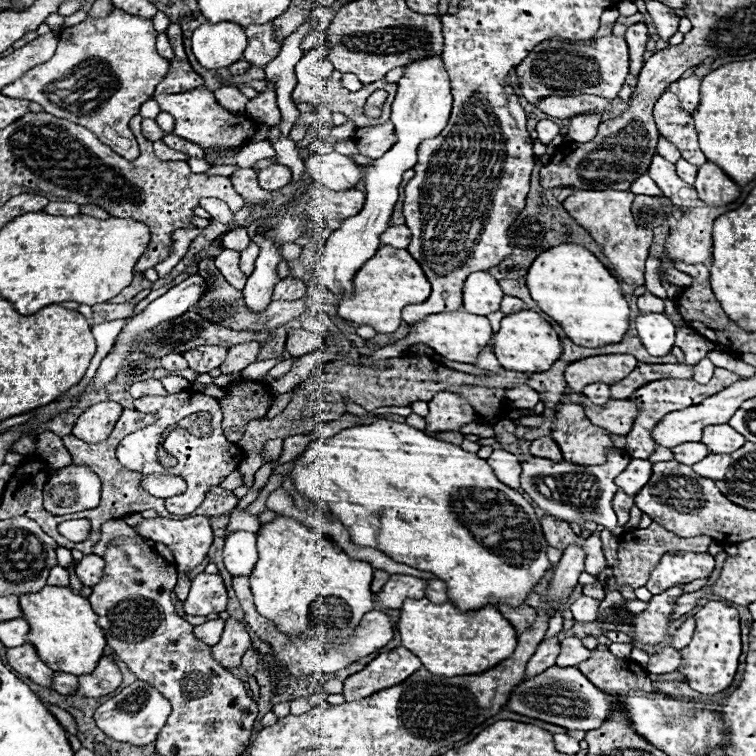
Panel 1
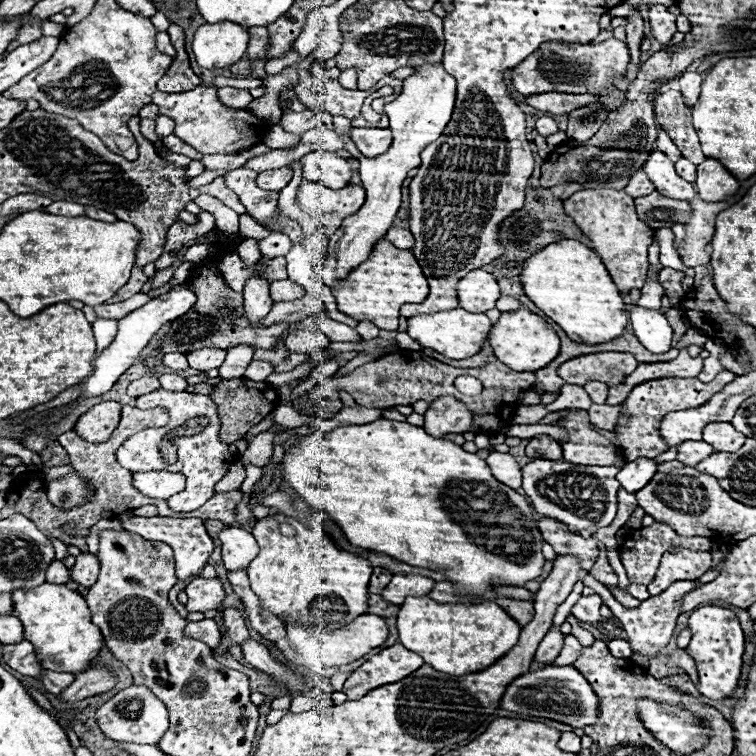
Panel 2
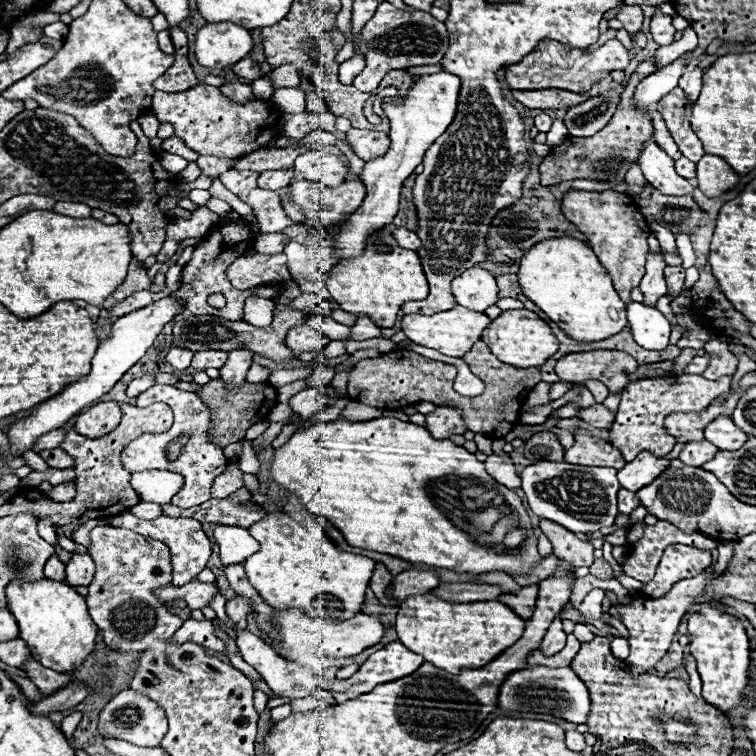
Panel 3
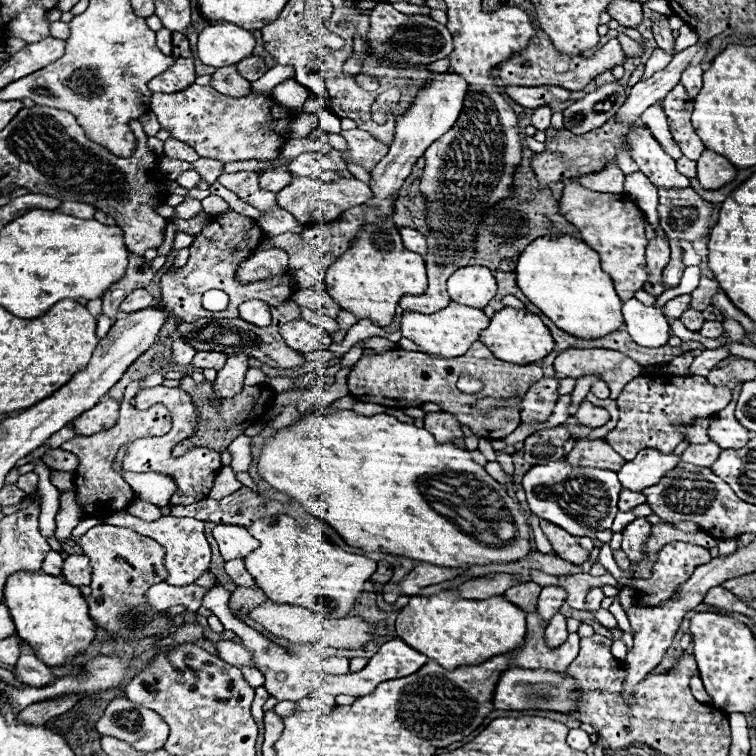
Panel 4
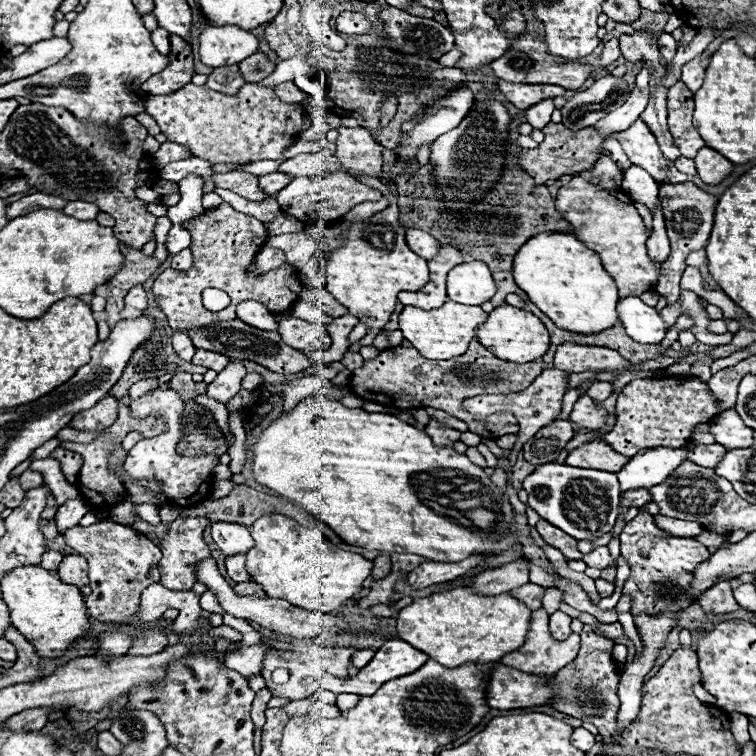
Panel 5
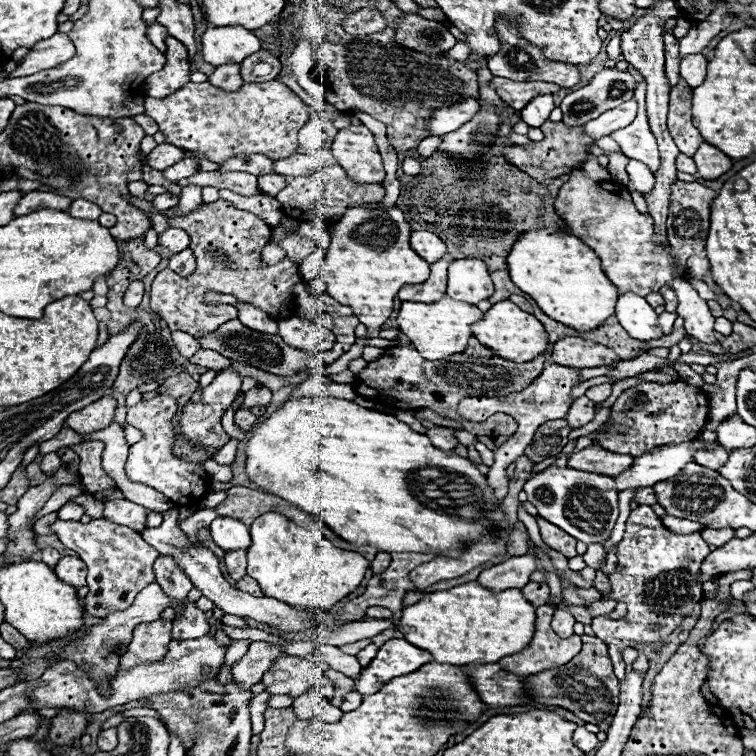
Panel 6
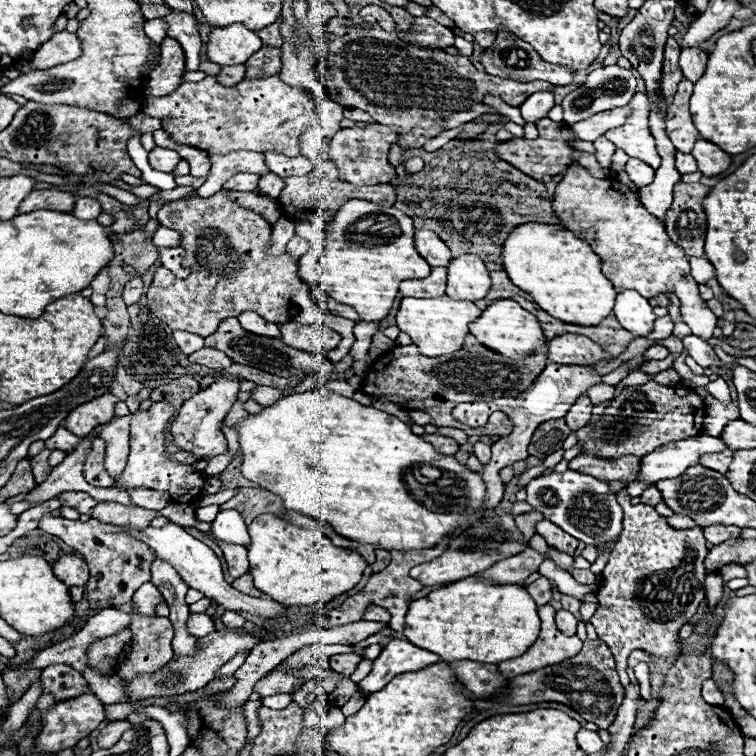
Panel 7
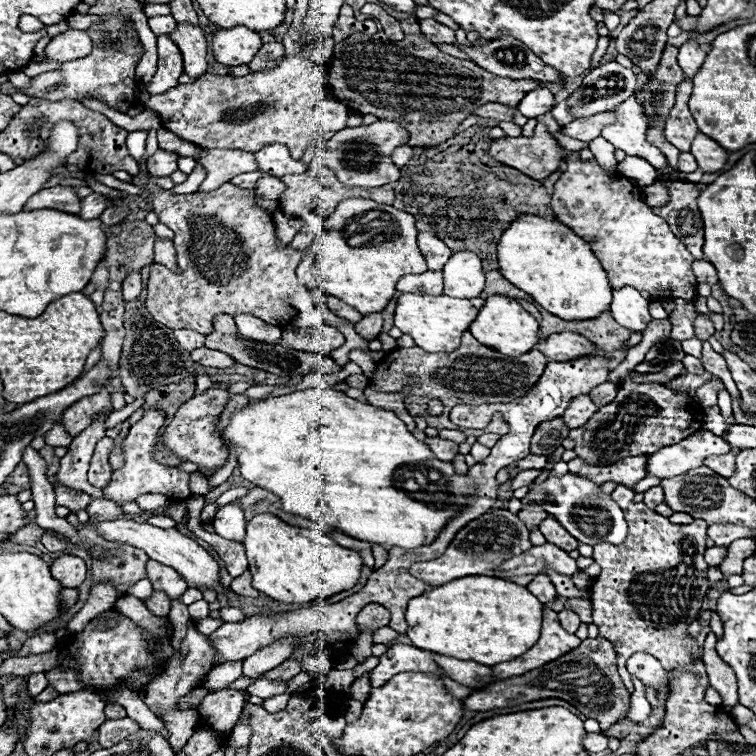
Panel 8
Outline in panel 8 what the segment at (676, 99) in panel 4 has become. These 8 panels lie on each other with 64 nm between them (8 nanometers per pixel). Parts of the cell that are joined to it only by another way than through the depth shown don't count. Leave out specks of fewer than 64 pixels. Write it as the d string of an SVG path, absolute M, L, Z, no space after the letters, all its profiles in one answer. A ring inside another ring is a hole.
M686 78L684 82L678 84L676 88L676 104L670 110L670 116L664 126L664 136L666 140L676 146L680 152L690 152L692 140L698 134L696 122L688 110L688 98L692 94L692 80Z

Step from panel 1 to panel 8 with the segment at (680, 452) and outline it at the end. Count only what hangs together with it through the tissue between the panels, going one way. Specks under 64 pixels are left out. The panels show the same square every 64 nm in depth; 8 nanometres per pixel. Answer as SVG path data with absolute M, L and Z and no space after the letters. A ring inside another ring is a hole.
M728 452L728 454L724 454L724 456L708 456L706 460L704 460L704 466L708 466L710 470L714 470L714 472L718 472L720 476L732 476L732 472L734 472L734 454L732 452Z

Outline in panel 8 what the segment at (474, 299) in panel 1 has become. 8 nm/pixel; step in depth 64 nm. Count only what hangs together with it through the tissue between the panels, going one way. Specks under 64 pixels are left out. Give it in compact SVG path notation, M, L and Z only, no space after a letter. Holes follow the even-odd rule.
M462 250L444 266L444 294L452 298L478 298L486 286L482 262L474 252Z

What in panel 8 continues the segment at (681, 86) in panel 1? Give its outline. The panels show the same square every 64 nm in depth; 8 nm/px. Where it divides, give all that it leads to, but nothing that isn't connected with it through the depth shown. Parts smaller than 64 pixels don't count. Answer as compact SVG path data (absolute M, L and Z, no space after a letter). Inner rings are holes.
M688 40L686 44L680 46L680 54L678 54L678 64L684 70L686 78L692 78L694 72L700 70L700 66L704 64L706 52L698 46L696 40Z

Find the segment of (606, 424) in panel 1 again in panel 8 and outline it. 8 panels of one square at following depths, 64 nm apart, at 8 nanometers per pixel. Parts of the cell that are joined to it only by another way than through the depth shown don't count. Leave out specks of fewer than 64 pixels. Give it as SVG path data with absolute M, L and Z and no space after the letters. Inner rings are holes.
M584 394L578 396L576 400L570 402L568 410L564 412L564 422L568 424L568 428L580 428L582 424L586 424L590 420L590 416L596 412L596 406L592 404L592 400Z

